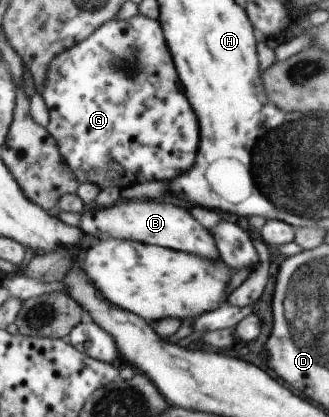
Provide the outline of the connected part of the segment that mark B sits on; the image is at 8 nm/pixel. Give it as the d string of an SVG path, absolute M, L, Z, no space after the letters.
M120 200L112 207L104 209L88 209L80 217L80 231L93 236L96 241L105 241L111 238L131 240L134 242L153 244L173 251L183 252L208 262L218 262L222 259L219 255L218 245L214 235L202 226L193 215L180 205L172 205L172 201Z

